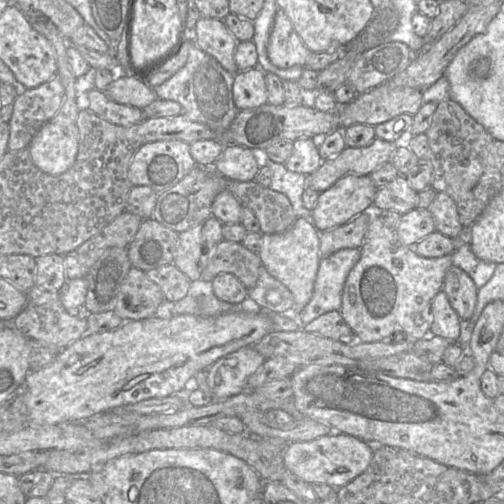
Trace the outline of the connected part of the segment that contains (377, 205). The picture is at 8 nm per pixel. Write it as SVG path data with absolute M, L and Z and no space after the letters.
M399 175L387 185L378 188L372 210L394 210L403 215L418 208L418 201L418 193L409 185L405 176Z

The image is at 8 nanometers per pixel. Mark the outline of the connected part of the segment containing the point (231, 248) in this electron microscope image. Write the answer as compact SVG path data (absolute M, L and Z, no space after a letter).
M221 240L206 267L200 280L211 281L220 273L231 273L249 290L255 287L262 266L259 254L245 248L241 242Z

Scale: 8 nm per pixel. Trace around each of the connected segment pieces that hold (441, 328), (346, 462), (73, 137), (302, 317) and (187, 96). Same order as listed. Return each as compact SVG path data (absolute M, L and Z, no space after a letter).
M443 290L431 301L433 321L429 329L430 336L440 336L451 342L457 342L460 335L461 320L451 307Z
M332 432L314 440L288 443L283 451L283 462L288 472L309 484L324 483L338 489L366 470L373 453L372 446L362 439Z
M30 23L52 45L57 60L57 75L64 87L64 100L60 109L32 138L28 150L33 164L42 172L49 175L60 175L66 172L75 162L78 152L78 128L76 124L78 107L76 103L74 82L70 65L67 61L66 50L68 41L65 40L56 28L48 28L45 23Z
M359 248L341 249L328 257L320 259L317 275L314 281L312 297L297 316L292 314L269 313L274 331L296 331L307 325L318 316L341 308L341 294L345 280L361 256Z
M194 44L185 65L153 90L158 99L178 102L182 106L182 114L188 119L203 123L214 131L224 131L240 111L233 100L233 82L233 73L225 70L215 58Z

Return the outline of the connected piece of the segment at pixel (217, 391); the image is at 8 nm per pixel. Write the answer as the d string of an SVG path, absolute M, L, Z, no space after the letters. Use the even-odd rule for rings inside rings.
M252 346L233 351L207 369L207 382L214 400L225 400L246 390L247 379L263 364L265 357Z

